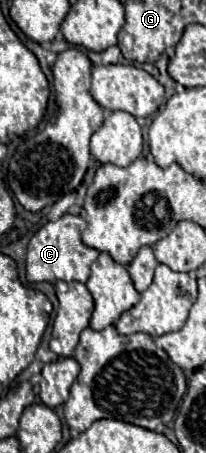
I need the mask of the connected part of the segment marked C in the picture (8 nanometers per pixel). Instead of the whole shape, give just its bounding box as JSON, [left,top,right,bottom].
[26,215,98,283]

